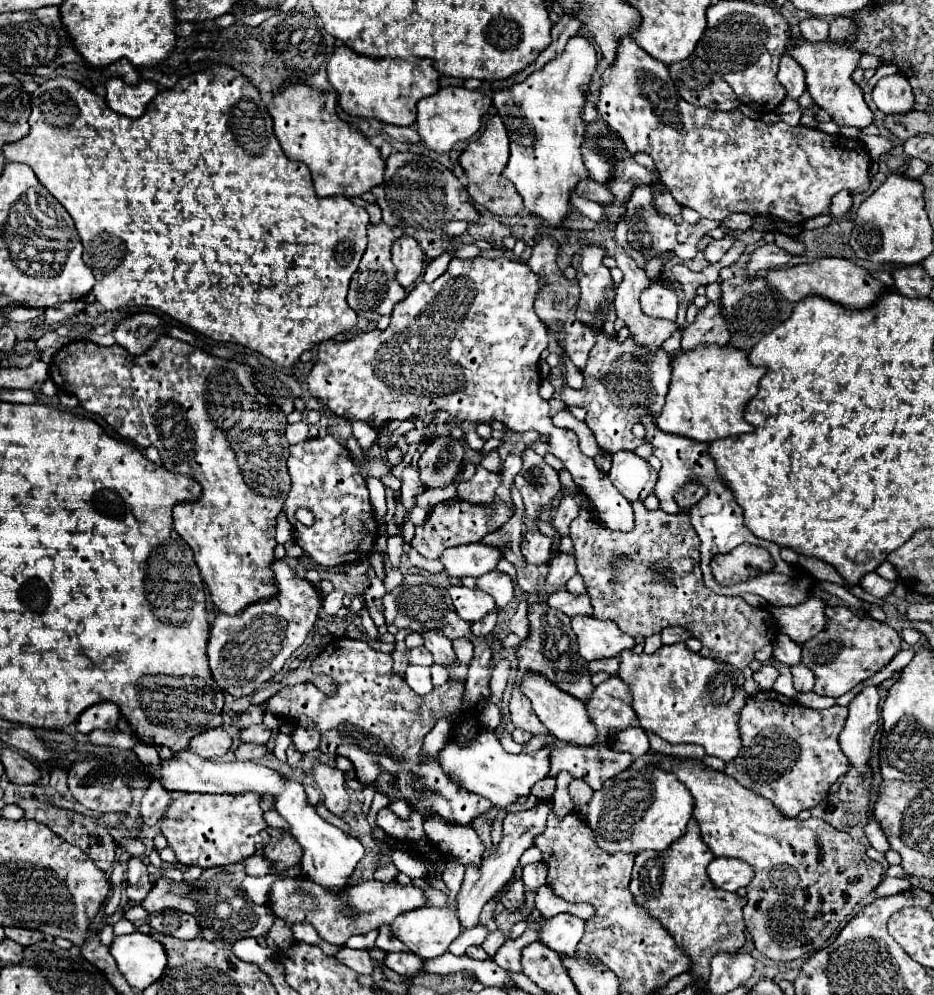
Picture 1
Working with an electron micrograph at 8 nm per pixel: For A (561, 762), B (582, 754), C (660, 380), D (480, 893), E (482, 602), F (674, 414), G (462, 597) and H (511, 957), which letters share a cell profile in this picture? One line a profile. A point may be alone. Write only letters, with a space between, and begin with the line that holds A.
A B
C
D
E G
F
H

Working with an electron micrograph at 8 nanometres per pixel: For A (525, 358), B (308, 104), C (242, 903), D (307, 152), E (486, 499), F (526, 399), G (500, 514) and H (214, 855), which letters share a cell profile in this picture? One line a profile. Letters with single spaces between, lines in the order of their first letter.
A F
B D
C
E
G
H

